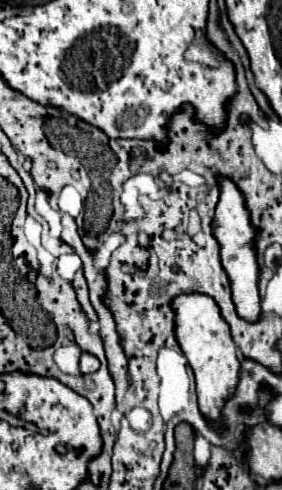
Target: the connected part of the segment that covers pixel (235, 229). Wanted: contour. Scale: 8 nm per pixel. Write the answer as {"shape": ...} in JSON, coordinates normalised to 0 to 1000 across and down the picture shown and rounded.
{"shape":[[[805,361],[777,365],[784,378],[784,402],[762,427],[762,455],[755,455],[755,476],[784,500],[784,537],[791,549],[812,561],[819,590],[826,590],[826,618],[840,627],[840,639],[876,651],[904,655],[926,639],[926,614],[918,614],[918,594],[911,594],[911,569],[918,569],[918,545],[911,545],[911,524],[897,512],[897,488],[904,488],[904,467],[883,455],[883,435],[869,427],[869,406],[855,390],[833,382],[833,373]]]}

